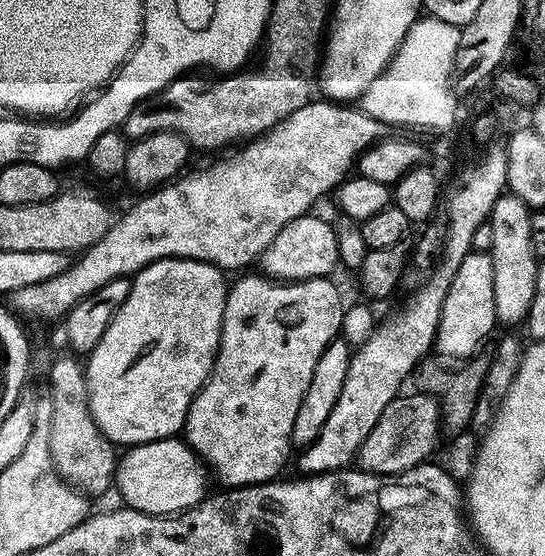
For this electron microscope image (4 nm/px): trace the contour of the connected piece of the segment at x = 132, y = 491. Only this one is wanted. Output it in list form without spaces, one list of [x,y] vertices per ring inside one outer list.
[[[179,438],[140,444],[122,457],[117,473],[117,492],[123,495],[122,503],[147,516],[177,516],[192,512],[208,499],[209,472],[199,453]]]

